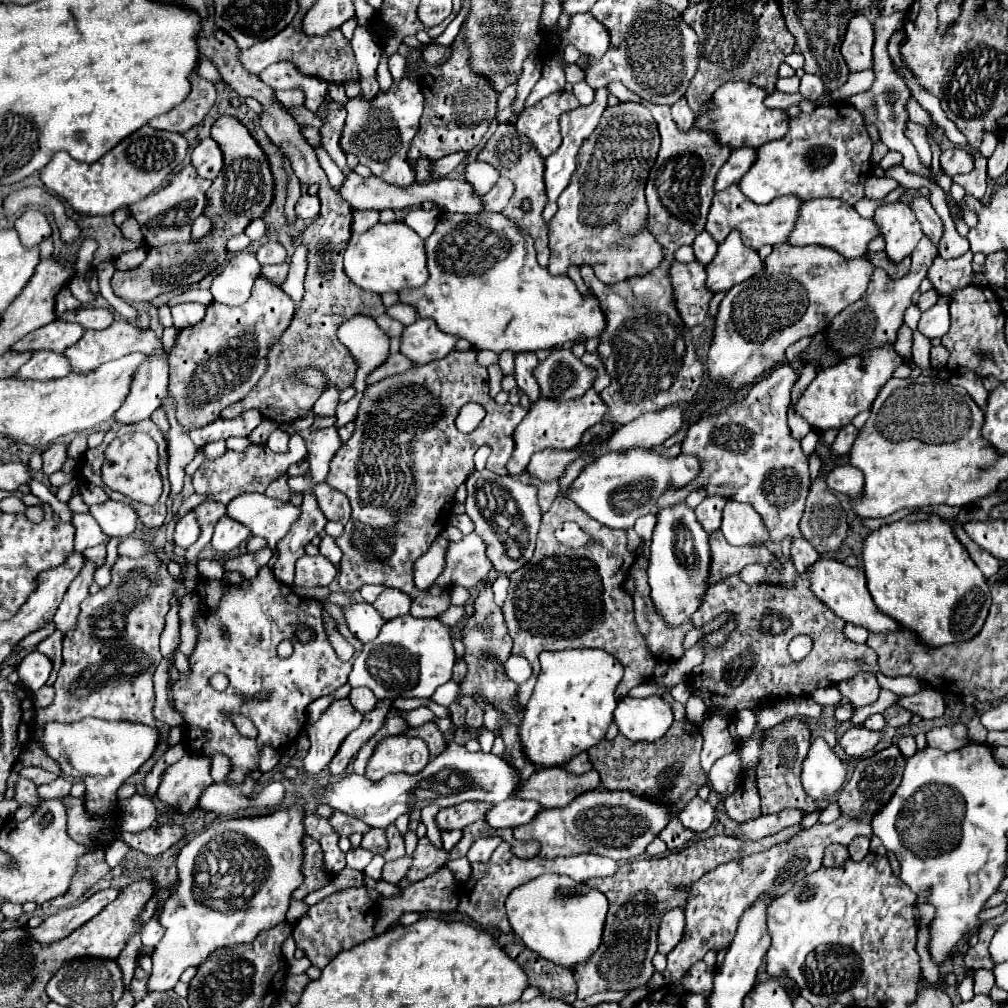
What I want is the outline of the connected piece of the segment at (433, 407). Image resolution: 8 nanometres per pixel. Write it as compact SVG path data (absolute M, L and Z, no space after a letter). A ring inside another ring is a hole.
M475 349L453 351L439 361L415 365L403 375L393 375L369 385L359 405L355 433L333 455L327 473L327 485L345 493L353 509L343 535L335 539L337 547L343 551L337 577L339 587L345 593L357 593L363 585L385 585L399 589L411 597L410 614L414 617L433 618L445 613L451 607L451 597L447 597L445 589L417 589L413 583L413 563L445 529L445 521L449 519L449 511L455 503L455 491L467 479L467 475L471 475L473 453L481 445L489 445L493 449L486 468L498 475L507 475L507 461L511 459L511 453L515 449L513 431L525 415L527 409L523 409L521 405L505 403L501 407L489 397L487 369L477 365ZM469 401L481 403L487 409L487 415L473 433L459 433L459 429L455 429L455 419L459 415L459 409Z

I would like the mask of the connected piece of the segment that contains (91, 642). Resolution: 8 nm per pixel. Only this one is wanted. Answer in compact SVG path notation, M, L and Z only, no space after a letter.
M147 553L141 559L119 555L111 569L111 583L83 601L79 627L65 633L63 667L53 685L55 701L41 709L37 719L73 723L97 717L155 725L151 677L161 661L159 635L165 627L173 593L179 593L181 601L195 589L175 585L175 579L155 553Z

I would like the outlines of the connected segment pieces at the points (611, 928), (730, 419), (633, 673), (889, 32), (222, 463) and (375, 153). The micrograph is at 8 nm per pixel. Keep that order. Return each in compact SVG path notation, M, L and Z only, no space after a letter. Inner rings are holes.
M793 825L789 829L779 831L777 835L763 837L761 841L743 841L737 837L715 835L705 841L697 841L677 853L653 859L639 859L619 867L619 871L605 879L589 879L587 885L603 891L609 899L609 915L603 931L603 947L595 953L595 959L587 963L587 967L575 967L577 981L577 997L587 999L601 991L631 991L647 985L653 975L653 955L657 953L657 927L665 911L671 907L685 905L685 891L679 891L679 885L695 883L701 875L713 871L721 863L737 861L747 855L769 851L775 845L787 843L797 837L805 827Z
M791 363L779 365L771 375L755 383L741 401L735 401L723 407L717 415L703 417L699 423L691 425L681 443L681 453L697 455L701 473L684 488L669 487L657 505L665 507L669 503L684 502L687 495L701 485L707 487L709 495L751 503L763 517L773 541L779 543L787 535L795 537L795 543L791 545L791 561L797 573L805 573L807 567L819 559L819 553L799 531L799 521L809 493L809 469L799 441L791 437L787 427L787 407L797 379L799 373Z
M557 497L555 501L553 501L553 505L551 505L551 509L547 511L547 513L543 513L543 521L541 521L541 529L539 529L539 533L537 533L537 549L535 549L535 555L531 557L531 561L525 565L525 567L521 567L519 571L515 571L509 579L511 579L511 583L509 583L509 595L507 595L507 599L505 599L505 605L503 605L503 615L505 615L505 623L507 623L507 627L509 627L509 635L511 635L511 639L513 639L513 655L521 655L521 657L525 657L529 663L531 663L531 667L533 667L533 675L523 683L523 685L519 685L519 689L517 689L517 693L515 693L515 701L513 701L513 705L517 707L517 709L525 709L525 705L527 705L527 701L529 701L529 697L531 697L531 691L533 691L533 687L535 687L535 679L537 679L537 673L539 673L539 653L541 651L545 651L545 649L551 649L551 651L555 651L555 649L575 649L575 647L595 647L595 649L605 649L607 653L611 653L615 659L619 659L619 663L623 665L623 669L625 669L625 673L623 673L623 679L619 681L619 685L617 685L617 689L615 689L615 697L617 699L623 699L623 697L627 697L627 693L629 693L629 689L631 687L635 687L635 685L641 685L641 683L645 683L645 681L649 681L651 677L653 677L653 665L655 665L655 659L653 659L653 655L651 655L651 651L647 649L647 643L645 643L645 637L639 633L639 629L637 629L637 623L635 623L635 615L633 615L633 599L623 591L623 581L627 579L627 575L629 575L629 569L631 569L631 565L633 565L633 557L627 553L627 549L625 549L625 545L627 545L627 531L619 531L619 529L611 529L611 527L605 527L605 525L601 525L599 521L595 521L595 519L591 519L589 515L585 515L583 511L579 511L577 507L575 507L575 503L571 503L569 499L563 499L563 497ZM565 521L575 521L575 523L579 523L579 527L587 533L587 535L591 535L595 541L597 541L597 545L591 545L591 547L585 547L583 551L579 551L579 553L583 553L583 555L575 555L573 551L569 551L569 555L567 553L563 553L563 551L567 551L557 539L555 539L555 535L553 535L553 531L561 525L561 523L565 523Z
M893 13L893 15L877 15L877 19L873 21L873 29L875 29L875 45L873 45L873 71L875 71L875 81L871 85L871 89L859 93L859 95L853 95L849 99L845 99L845 103L853 105L867 123L873 123L881 135L881 141L889 147L889 149L895 149L899 153L903 153L903 165L907 171L911 173L919 173L919 175L929 175L929 171L921 165L919 157L917 157L917 151L913 147L913 143L905 137L905 125L907 125L907 119L909 119L909 113L907 113L907 101L911 99L911 91L907 89L905 81L895 73L893 69L893 63L887 55L887 43L889 39L893 37L893 33L897 29L901 29L903 25L903 13Z
M298 434L291 437L289 441L289 451L285 455L273 453L266 444L251 444L243 453L237 451L227 451L223 457L213 459L213 461L203 461L203 465L197 469L197 473L193 475L193 487L195 493L205 497L207 501L219 501L223 505L227 505L235 495L241 493L263 493L267 489L267 485L271 481L275 481L277 477L285 475L287 469L291 465L307 458L307 448L303 439ZM259 485L259 487L257 487ZM263 485L263 487L261 487Z
M403 77L399 85L393 83L389 93L381 93L375 101L361 101L355 97L347 103L345 131L341 147L345 153L357 155L359 163L367 165L375 177L395 187L409 187L415 183L415 173L407 163L407 147L419 129L419 117L423 113L423 93L417 83Z

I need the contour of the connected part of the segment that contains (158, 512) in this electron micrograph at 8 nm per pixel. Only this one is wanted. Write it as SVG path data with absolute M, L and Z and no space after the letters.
M163 475L163 495L161 495L161 499L155 505L143 505L143 511L137 511L137 515L141 517L145 527L155 529L155 527L163 525L165 511L167 511L167 507L165 507L167 499L169 499L169 479L167 479L167 475Z

